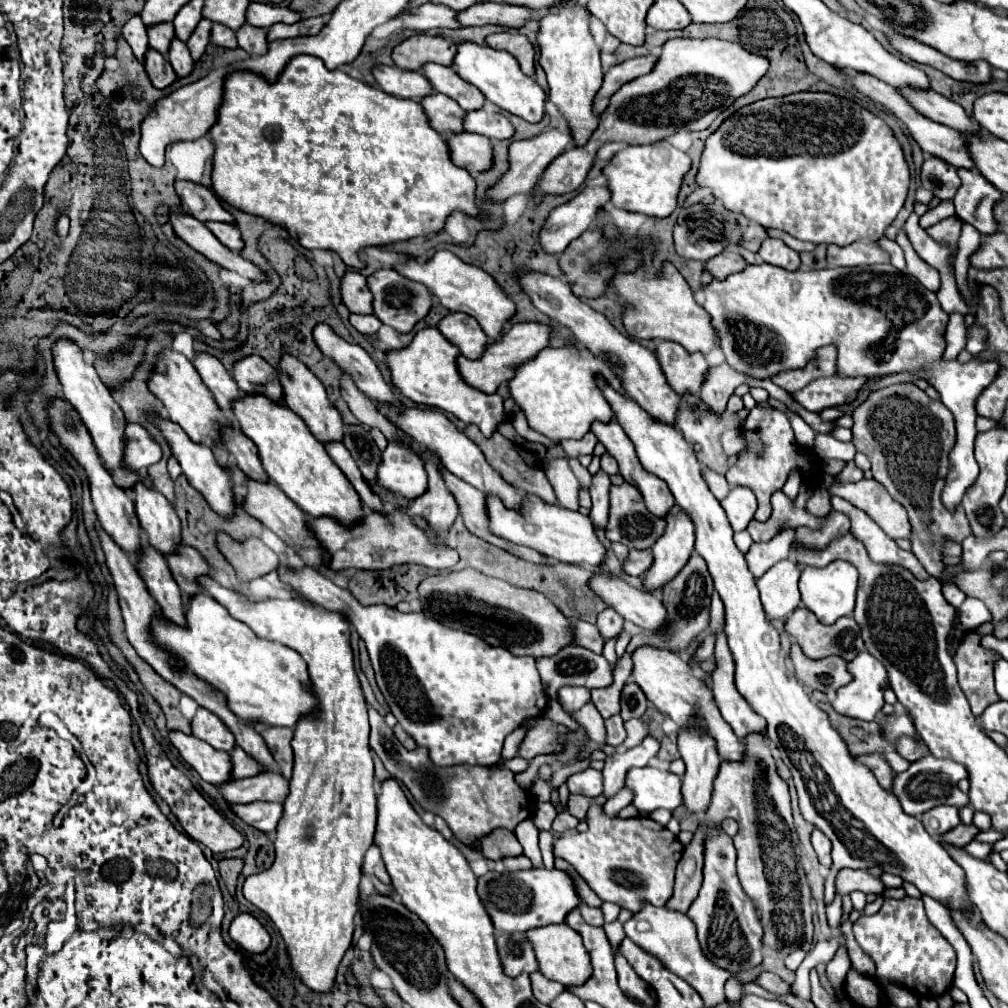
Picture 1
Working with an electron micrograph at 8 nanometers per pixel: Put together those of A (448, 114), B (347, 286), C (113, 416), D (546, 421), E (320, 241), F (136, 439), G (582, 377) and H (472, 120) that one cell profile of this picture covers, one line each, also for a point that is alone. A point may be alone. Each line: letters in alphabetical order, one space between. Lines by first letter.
A
B
C
D G
E
F
H

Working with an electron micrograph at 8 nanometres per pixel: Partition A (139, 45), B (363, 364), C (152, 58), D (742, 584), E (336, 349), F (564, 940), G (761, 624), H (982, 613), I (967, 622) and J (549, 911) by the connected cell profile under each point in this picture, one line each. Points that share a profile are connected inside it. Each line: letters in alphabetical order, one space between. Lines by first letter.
A
B E
C
D G
F
H I
J

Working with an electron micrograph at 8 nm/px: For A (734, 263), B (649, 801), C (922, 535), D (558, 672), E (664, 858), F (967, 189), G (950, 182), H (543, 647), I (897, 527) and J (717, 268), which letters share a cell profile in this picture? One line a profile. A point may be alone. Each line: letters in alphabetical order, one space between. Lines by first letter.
A J
B
C
D
E
F
G
H
I

